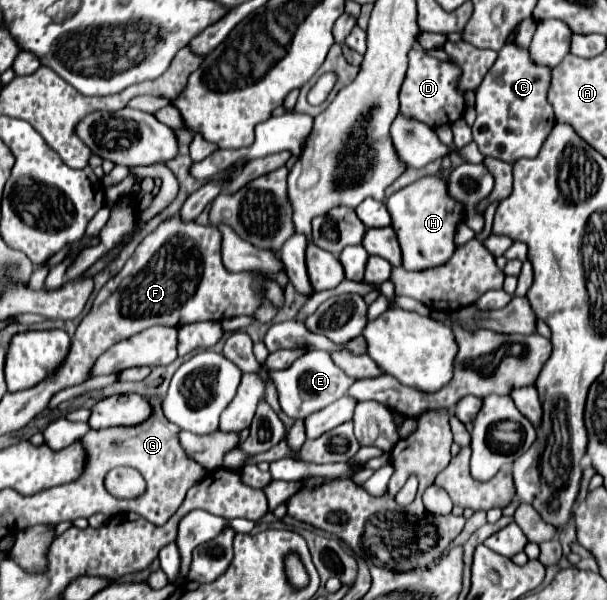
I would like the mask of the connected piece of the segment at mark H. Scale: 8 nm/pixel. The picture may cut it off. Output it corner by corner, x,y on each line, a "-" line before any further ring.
425,176
387,198
387,210
393,218
393,228
401,242
403,266
409,270
433,268
435,262
445,262
455,252
455,232
465,222
465,206
449,194
449,184
443,176

